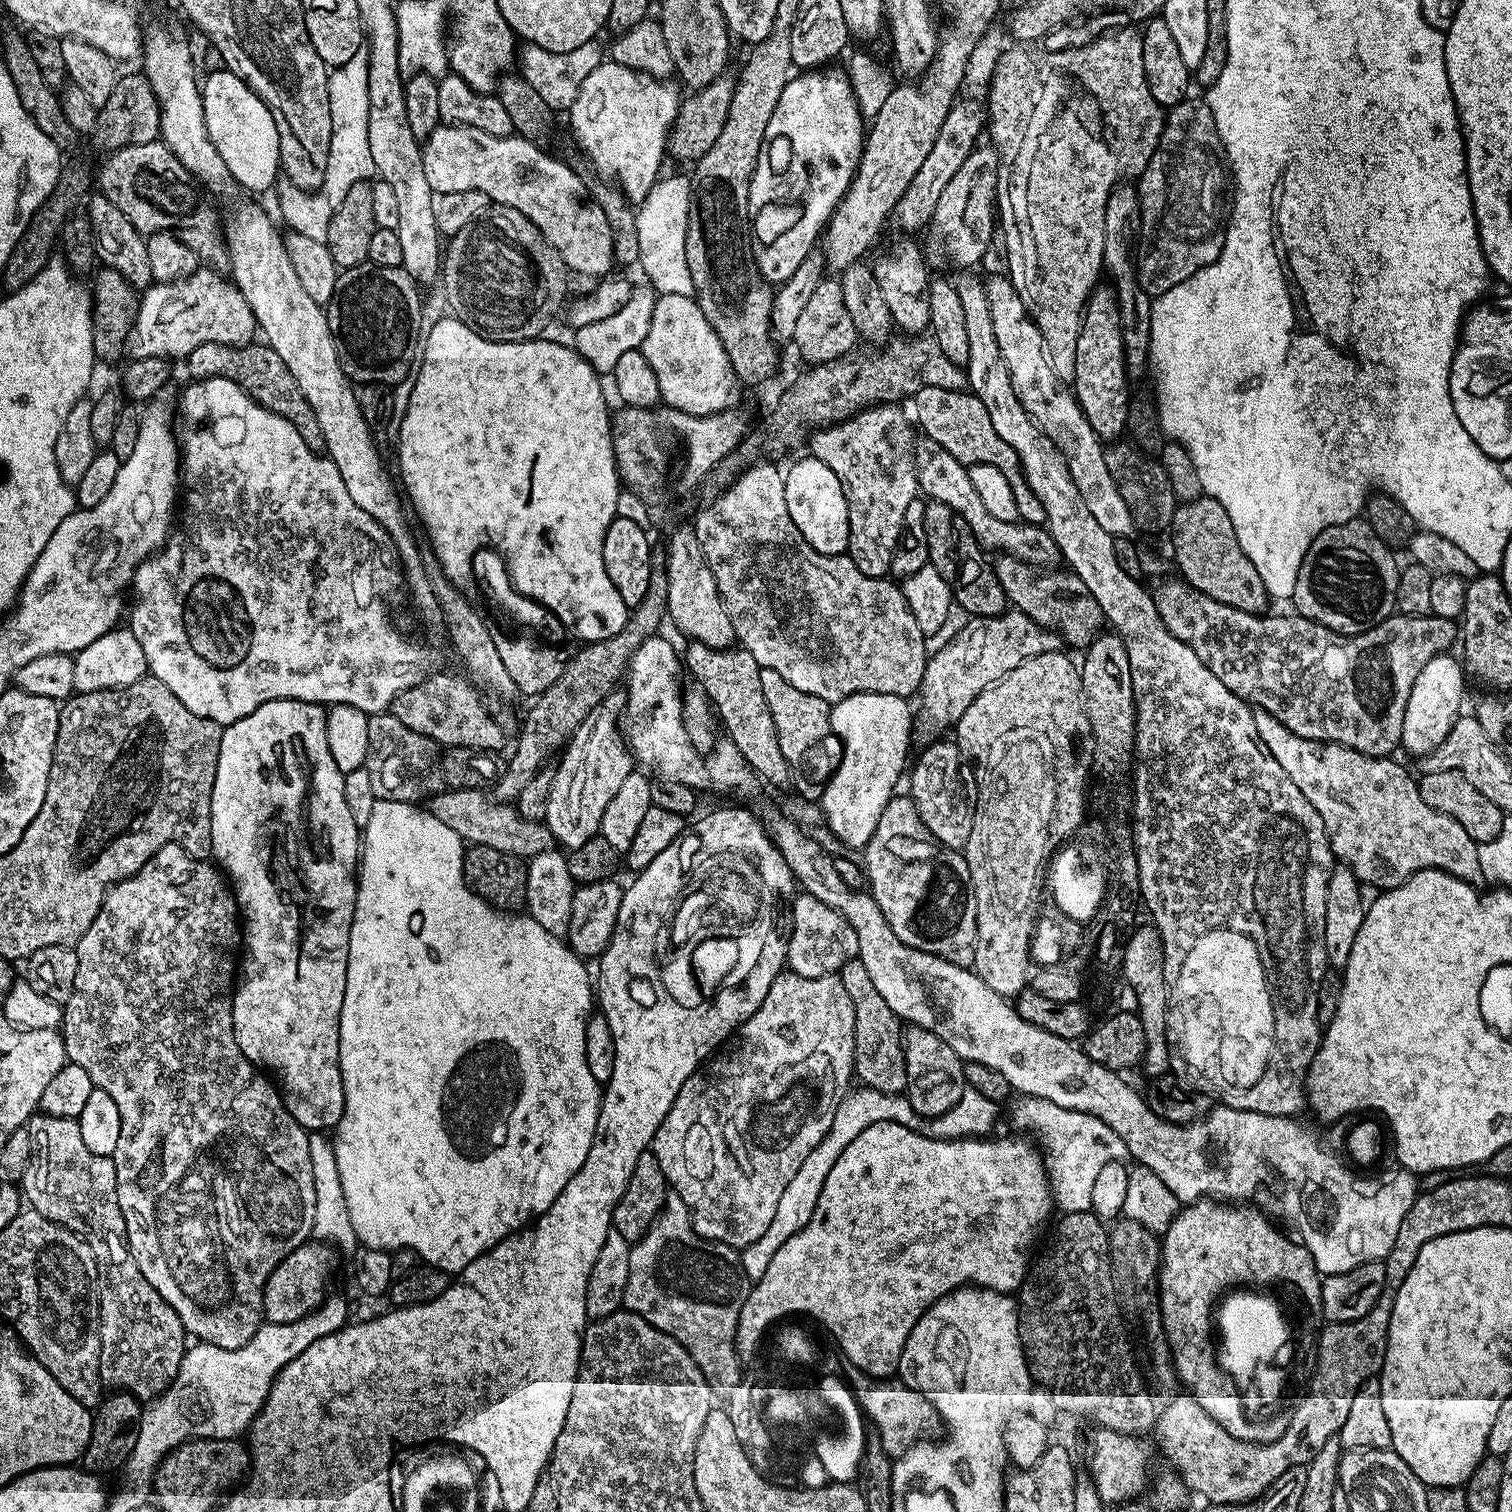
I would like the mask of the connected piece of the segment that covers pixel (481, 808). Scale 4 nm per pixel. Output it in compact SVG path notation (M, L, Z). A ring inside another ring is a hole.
M475 788L445 790L432 797L430 811L438 822L446 822L460 839L472 846L492 848L512 858L531 858L553 847L552 831L539 820L522 818L519 807L495 798L487 800L483 791Z

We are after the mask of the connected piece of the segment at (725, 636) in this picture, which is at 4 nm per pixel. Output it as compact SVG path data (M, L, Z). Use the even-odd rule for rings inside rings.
M691 527L676 528L668 540L666 551L668 569L668 616L680 632L685 632L689 641L705 644L711 648L733 647L736 635L726 614L726 606L718 594L714 574L700 549L700 543Z

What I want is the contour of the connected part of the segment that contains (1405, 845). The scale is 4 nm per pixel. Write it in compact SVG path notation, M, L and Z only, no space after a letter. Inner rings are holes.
M1263 710L1253 711L1252 717L1256 735L1268 755L1273 756L1282 770L1286 770L1290 782L1302 790L1306 802L1318 810L1333 857L1343 867L1351 868L1357 880L1387 890L1403 884L1413 872L1420 872L1423 868L1437 868L1467 884L1476 886L1481 883L1477 841L1472 840L1454 818L1430 807L1422 798L1419 783L1415 779L1411 780L1407 770L1395 764L1395 759L1367 756L1341 744L1307 740L1282 726L1278 718Z

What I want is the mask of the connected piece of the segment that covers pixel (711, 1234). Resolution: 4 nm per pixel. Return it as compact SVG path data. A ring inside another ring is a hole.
M785 970L778 974L778 978L774 978L774 982L770 986L770 994L766 994L766 998L762 1002L762 1006L758 1006L758 1010L754 1010L754 1014L735 1032L732 1033L730 1039L705 1063L696 1069L694 1075L684 1083L682 1090L678 1090L676 1100L670 1106L670 1110L666 1114L666 1118L658 1126L658 1130L652 1139L651 1151L658 1158L658 1166L662 1166L662 1174L668 1179L668 1187L675 1195L682 1198L682 1202L686 1202L688 1212L692 1216L692 1225L697 1234L704 1240L717 1240L720 1244L725 1244L737 1250L749 1248L754 1242L758 1242L758 1238L762 1238L762 1234L766 1234L766 1230L770 1226L770 1221L774 1218L774 1213L778 1210L778 1202L782 1199L782 1190L786 1190L786 1186L790 1183L790 1178L794 1178L794 1174L798 1174L798 1166L802 1166L802 1162L806 1162L806 1154L810 1154L810 1150L814 1150L814 1146L818 1146L818 1142L822 1142L822 1138L832 1129L834 1122L834 1114L838 1110L840 1101L844 1099L849 1091L850 1083L854 1076L854 1002L850 1002L850 994L846 994L846 986L842 986L839 975L823 976L822 978L802 978L802 974L791 970Z

